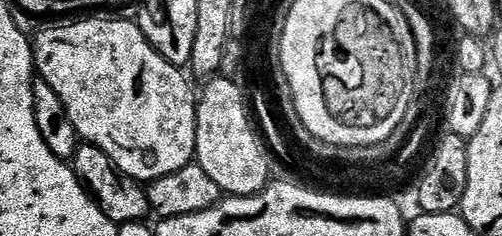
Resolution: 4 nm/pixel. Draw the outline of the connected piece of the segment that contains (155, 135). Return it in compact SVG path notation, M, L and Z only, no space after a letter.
M83 16L66 24L51 24L55 26L34 35L35 73L61 98L69 120L73 120L73 128L86 145L101 148L125 176L140 184L150 184L192 165L197 140L197 94L187 83L188 75L169 64L149 44L138 21L103 17L107 16Z

